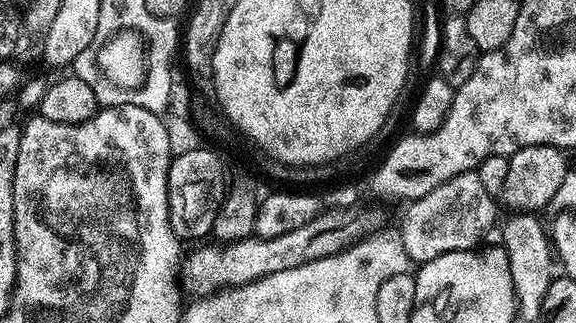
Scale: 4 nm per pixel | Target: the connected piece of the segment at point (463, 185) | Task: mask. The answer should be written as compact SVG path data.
M475 172L453 176L453 180L445 180L433 192L415 199L406 207L407 223L401 226L403 247L412 263L422 264L447 252L476 249L495 226L495 202Z

